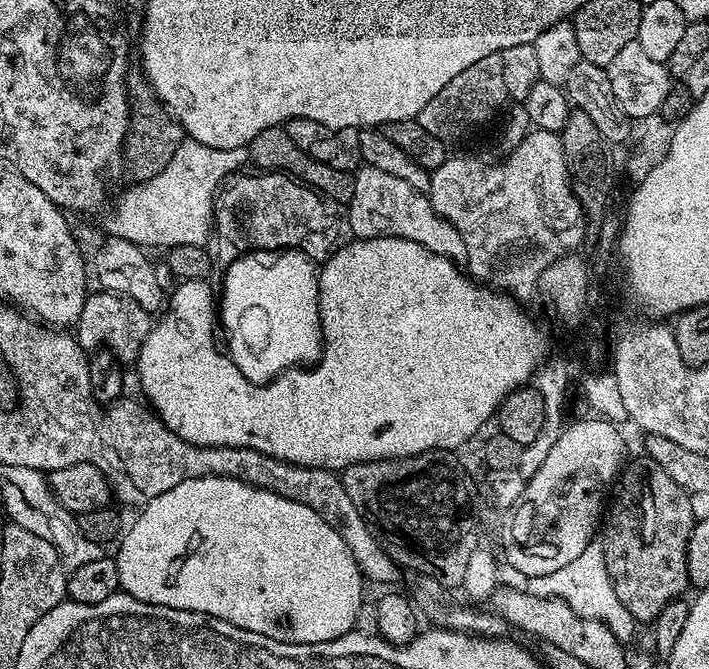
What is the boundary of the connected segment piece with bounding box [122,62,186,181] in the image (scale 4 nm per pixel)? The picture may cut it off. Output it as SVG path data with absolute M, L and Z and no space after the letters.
M129 63L127 81L128 133L124 139L122 160L123 163L128 163L128 168L136 175L137 181L149 180L154 178L154 174L162 174L162 170L166 170L170 158L174 158L174 150L178 150L186 137L184 128L156 97L156 91L148 85L143 63Z

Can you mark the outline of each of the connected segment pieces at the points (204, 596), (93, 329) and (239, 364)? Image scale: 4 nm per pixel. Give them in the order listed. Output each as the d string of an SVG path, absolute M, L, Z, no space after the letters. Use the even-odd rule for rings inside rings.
M207 476L178 482L178 486L174 486L174 490L166 490L166 494L158 494L158 498L143 505L141 512L144 513L133 522L132 529L125 534L124 541L120 544L120 553L115 553L114 556L118 566L120 587L129 596L158 606L201 612L218 618L222 622L230 622L242 630L250 630L254 634L274 638L283 644L330 642L355 629L358 610L366 603L364 575L360 572L358 562L354 562L354 554L350 554L350 546L346 546L346 542L342 542L342 534L338 534L338 530L334 530L334 526L330 526L330 522L326 522L318 514L314 514L314 510L310 510L310 506L302 506L302 502L290 502L290 498L282 498L270 490L255 488L241 480Z
M96 290L84 299L82 314L74 325L74 335L81 348L85 350L100 350L105 344L107 351L121 365L135 365L140 356L142 346L150 334L154 323L153 313L142 310L138 302L134 302L128 296L120 296L117 292ZM120 360L121 362L120 362Z
M248 250L224 272L224 293L218 296L218 316L224 319L224 328L228 331L227 355L236 363L237 373L247 383L266 384L291 368L311 366L324 351L318 264L300 251L304 250Z

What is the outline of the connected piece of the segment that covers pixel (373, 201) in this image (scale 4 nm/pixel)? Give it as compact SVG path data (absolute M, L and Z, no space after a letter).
M364 166L355 173L355 177L354 194L346 208L351 235L355 239L369 240L379 236L406 238L453 262L465 259L466 242L462 242L462 234L458 234L451 222L433 210L425 193L414 190L414 186L410 186L410 182L402 182L402 178L394 178L394 174L386 174L386 170Z

